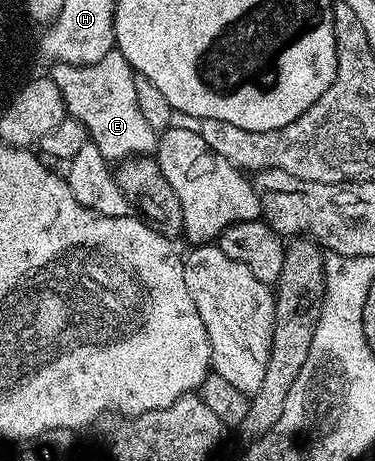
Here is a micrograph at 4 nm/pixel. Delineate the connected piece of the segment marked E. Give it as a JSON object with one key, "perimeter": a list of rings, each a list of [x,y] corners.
{"perimeter":[[[118,51],[104,54],[100,62],[91,64],[54,64],[49,69],[50,79],[56,82],[60,94],[64,98],[64,106],[69,119],[78,120],[84,126],[89,143],[94,144],[107,162],[121,162],[132,156],[149,156],[158,151],[159,133],[148,126],[144,119],[144,113],[140,111],[140,105],[136,103],[136,75],[134,68]]]}

